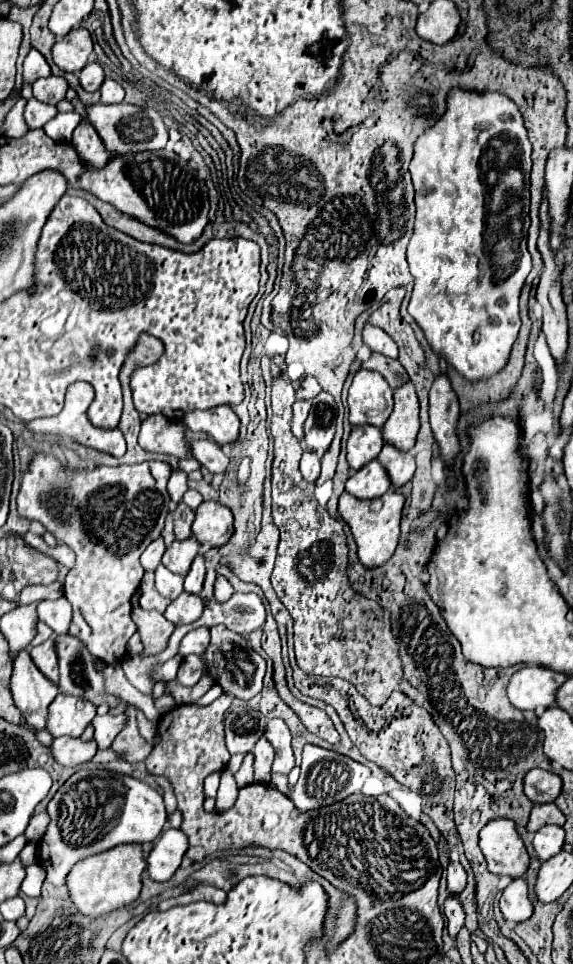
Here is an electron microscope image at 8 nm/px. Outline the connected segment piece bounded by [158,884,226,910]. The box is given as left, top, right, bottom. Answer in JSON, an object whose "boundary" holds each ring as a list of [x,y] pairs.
{"boundary":[[[196,884],[192,890],[186,890],[184,894],[176,896],[176,898],[168,898],[164,902],[158,904],[158,910],[168,910],[176,904],[190,904],[190,902],[198,902],[198,900],[206,900],[206,902],[214,902],[214,904],[222,904],[226,898],[224,890],[216,888],[216,886],[208,886],[208,884]]]}

